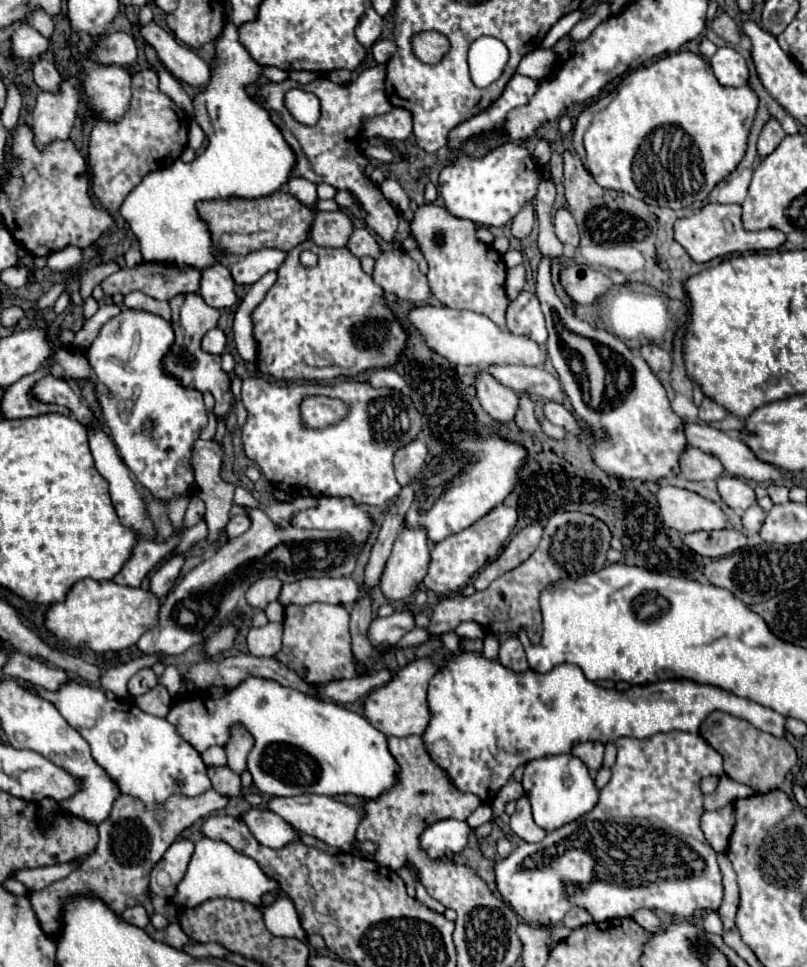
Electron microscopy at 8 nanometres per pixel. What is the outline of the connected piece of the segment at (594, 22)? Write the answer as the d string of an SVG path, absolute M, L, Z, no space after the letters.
M607 4L597 6L597 10L595 10L593 14L589 14L585 20L581 20L581 22L575 24L575 28L569 32L569 38L571 38L573 42L587 40L587 36L595 30L595 26L599 26L609 14L611 14L611 12L609 12L609 6L607 6Z

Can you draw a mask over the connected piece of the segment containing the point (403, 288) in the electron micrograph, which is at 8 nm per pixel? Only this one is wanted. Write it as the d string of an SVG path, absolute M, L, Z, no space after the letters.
M391 248L377 258L373 280L399 300L427 302L433 292L417 262L401 248Z

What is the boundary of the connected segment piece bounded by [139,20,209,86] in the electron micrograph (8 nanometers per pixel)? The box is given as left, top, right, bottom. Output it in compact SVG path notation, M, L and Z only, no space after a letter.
M153 20L145 26L139 26L139 32L143 40L155 48L159 60L177 80L183 80L193 86L205 86L209 82L207 62L201 60L187 46L177 44L177 40L163 28L159 28Z

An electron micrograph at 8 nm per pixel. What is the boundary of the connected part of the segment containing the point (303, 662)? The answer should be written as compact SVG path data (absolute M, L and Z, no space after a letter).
M313 602L307 606L287 604L285 606L285 634L283 650L277 654L297 676L305 682L327 684L331 680L357 676L353 666L353 654L349 644L349 612L339 604Z

